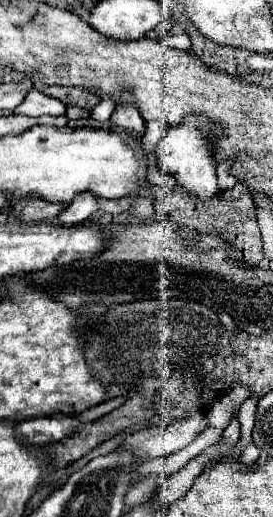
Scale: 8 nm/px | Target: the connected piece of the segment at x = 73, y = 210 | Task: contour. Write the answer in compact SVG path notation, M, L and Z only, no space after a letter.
M83 192L83 194L77 194L67 206L65 210L61 212L61 216L57 216L57 220L61 224L67 224L67 226L73 226L73 224L79 224L83 220L89 220L89 216L97 210L97 198L89 192Z

